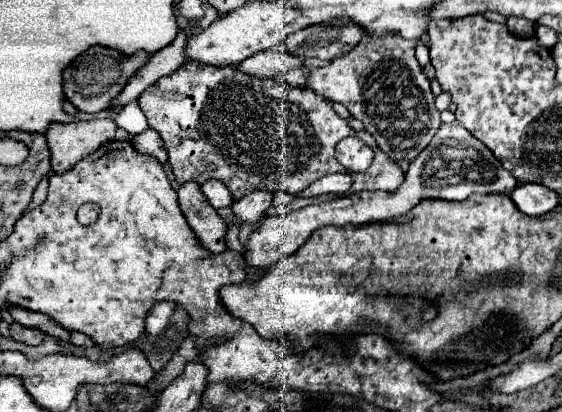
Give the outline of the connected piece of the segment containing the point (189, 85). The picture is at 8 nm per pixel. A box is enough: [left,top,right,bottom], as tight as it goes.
[138,61,404,211]

